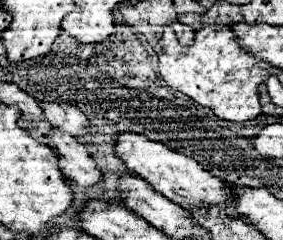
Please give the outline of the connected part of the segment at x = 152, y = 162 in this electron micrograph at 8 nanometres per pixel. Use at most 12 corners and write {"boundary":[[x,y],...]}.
{"boundary":[[119,131],[115,155],[169,201],[229,203],[231,189],[195,159]]}

